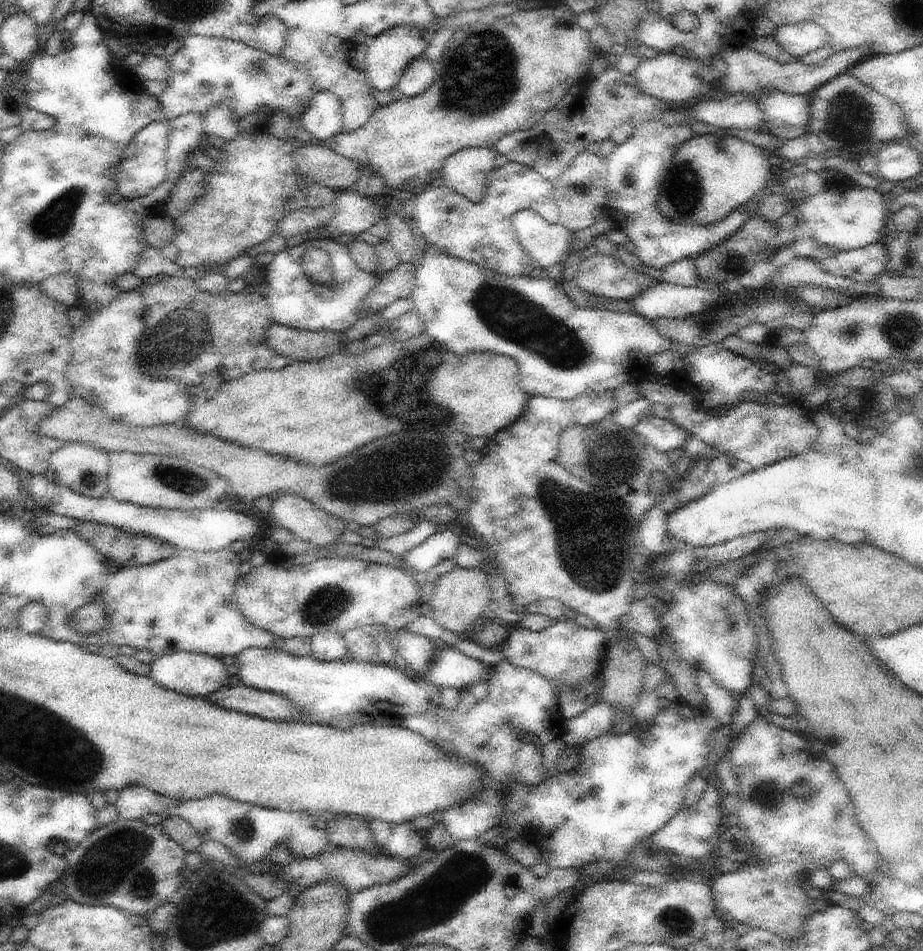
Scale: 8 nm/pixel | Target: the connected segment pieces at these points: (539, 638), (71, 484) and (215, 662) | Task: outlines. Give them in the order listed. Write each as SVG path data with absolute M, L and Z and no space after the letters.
M565 619L541 631L530 631L520 626L510 628L508 638L502 646L504 656L510 664L546 676L556 693L558 688L560 692L564 688L576 688L597 676L604 665L606 648L606 636L598 627L588 629L575 620Z
M64 441L59 448L50 456L50 464L44 476L52 482L58 482L62 486L68 486L70 490L83 494L86 497L108 497L109 451L91 444L82 444L78 441Z
M186 651L173 652L163 657L157 657L149 665L149 677L155 680L156 684L191 697L204 698L214 694L219 688L228 685L228 678L232 673L219 658Z

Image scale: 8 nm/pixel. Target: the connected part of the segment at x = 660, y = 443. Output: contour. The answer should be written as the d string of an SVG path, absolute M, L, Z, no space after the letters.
M650 414L638 422L633 428L636 434L646 438L660 452L670 452L676 448L682 448L692 436L685 427L674 422Z

